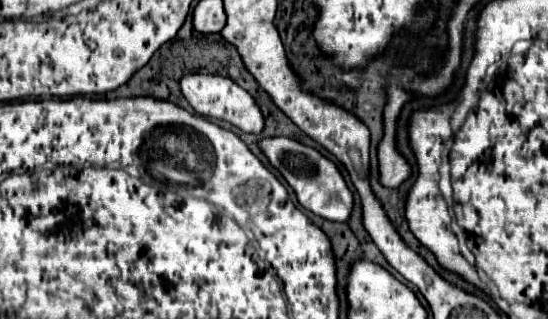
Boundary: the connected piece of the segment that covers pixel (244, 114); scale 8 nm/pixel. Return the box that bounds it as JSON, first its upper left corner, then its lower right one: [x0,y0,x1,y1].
[180,73,264,133]

